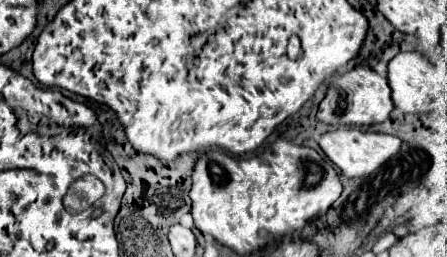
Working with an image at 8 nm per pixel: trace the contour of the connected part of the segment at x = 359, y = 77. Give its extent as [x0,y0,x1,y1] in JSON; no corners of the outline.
[317,67,393,127]

